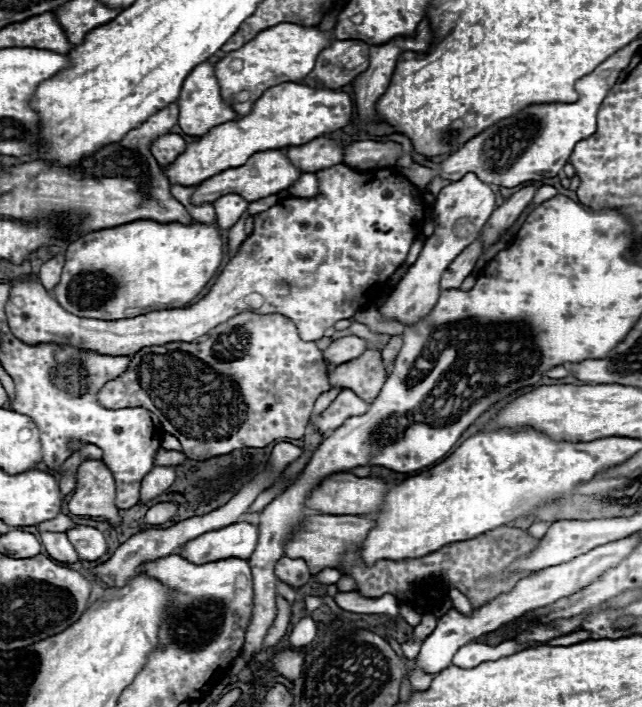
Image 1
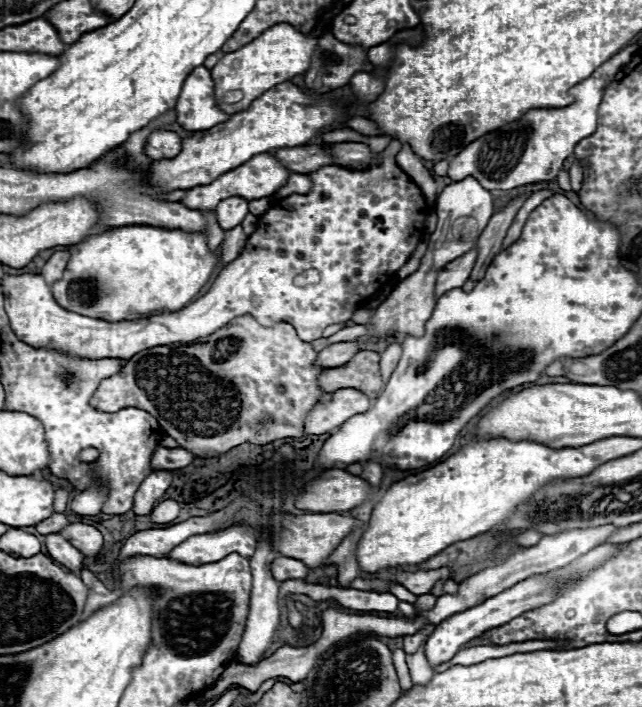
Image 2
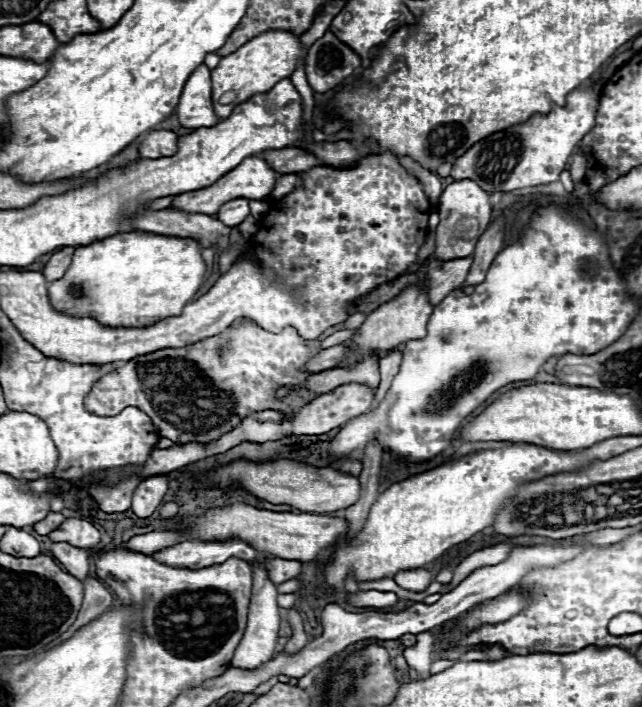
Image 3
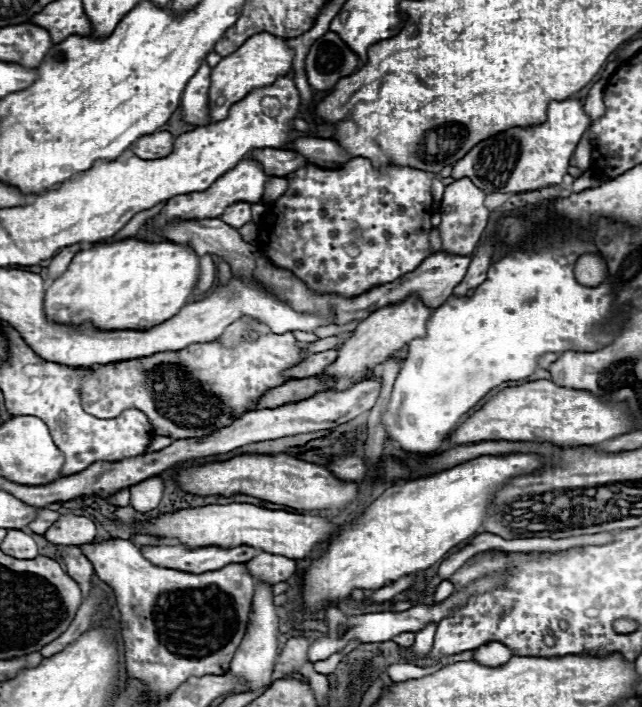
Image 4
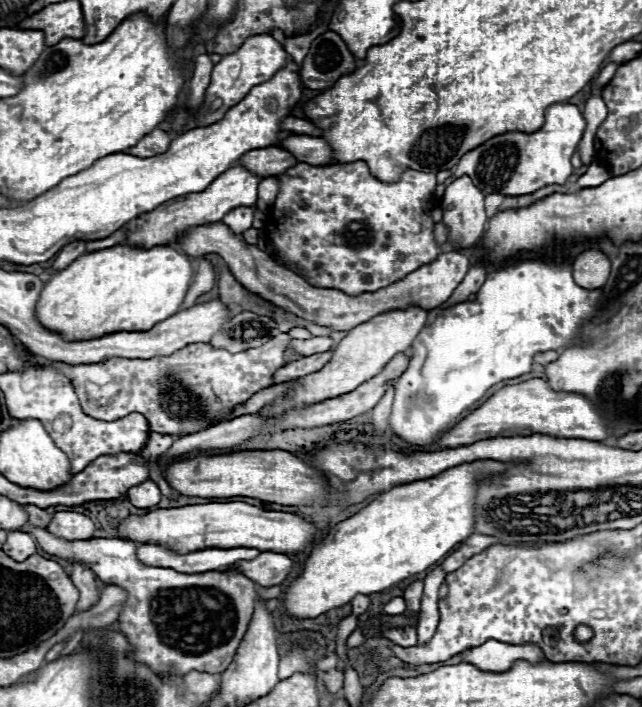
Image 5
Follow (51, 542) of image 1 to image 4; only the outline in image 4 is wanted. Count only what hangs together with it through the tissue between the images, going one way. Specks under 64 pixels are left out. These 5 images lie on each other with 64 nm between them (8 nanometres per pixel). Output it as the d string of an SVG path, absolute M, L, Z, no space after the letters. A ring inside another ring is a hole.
M58 546L58 552L64 558L68 574L80 584L84 596L88 596L90 586L92 586L92 574L94 574L88 558L82 554L78 546Z

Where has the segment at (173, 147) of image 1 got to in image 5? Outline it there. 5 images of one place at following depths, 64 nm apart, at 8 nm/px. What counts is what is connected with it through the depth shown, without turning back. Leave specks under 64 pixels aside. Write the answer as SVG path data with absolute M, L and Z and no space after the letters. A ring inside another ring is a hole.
M156 128L154 132L150 132L142 140L138 140L128 152L138 158L152 158L158 154L164 154L170 148L170 142L172 142L172 136L168 132Z

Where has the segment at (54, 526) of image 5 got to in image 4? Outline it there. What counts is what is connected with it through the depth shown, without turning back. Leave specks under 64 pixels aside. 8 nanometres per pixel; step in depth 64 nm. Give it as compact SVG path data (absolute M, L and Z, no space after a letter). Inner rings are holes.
M64 514L58 522L54 522L44 534L52 544L92 544L96 538L96 526L92 520L84 516Z

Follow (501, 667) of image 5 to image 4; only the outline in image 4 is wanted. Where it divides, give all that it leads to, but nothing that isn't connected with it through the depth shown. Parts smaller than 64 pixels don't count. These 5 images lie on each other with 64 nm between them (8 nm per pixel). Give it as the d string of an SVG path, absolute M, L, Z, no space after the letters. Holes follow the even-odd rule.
M488 642L474 650L474 660L480 664L486 664L486 666L506 664L506 660L510 660L510 658L512 658L512 650L500 642Z

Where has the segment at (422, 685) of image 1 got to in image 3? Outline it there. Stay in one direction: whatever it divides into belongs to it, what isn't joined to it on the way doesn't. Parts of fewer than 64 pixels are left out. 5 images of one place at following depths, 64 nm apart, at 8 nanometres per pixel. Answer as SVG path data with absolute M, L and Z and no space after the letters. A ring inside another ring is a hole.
M422 632L422 634L418 634L418 644L414 648L404 650L404 658L406 658L408 666L418 672L420 680L426 680L430 676L432 640L434 640L434 632Z

